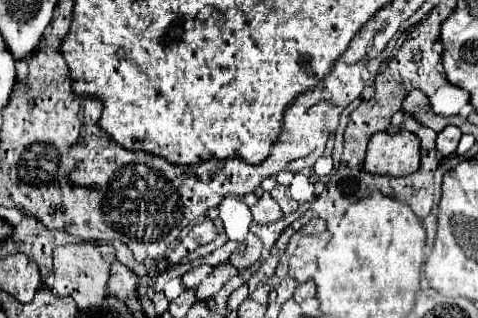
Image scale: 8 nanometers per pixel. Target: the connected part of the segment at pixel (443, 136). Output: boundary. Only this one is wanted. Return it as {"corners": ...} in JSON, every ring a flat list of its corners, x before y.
{"corners":[[452,125,446,127,444,131,440,131,438,133,438,139,436,139,436,149,440,151,440,155,442,157,448,157,450,153,454,153,456,147,458,147,460,137,462,137,460,129,458,127,452,127]]}

